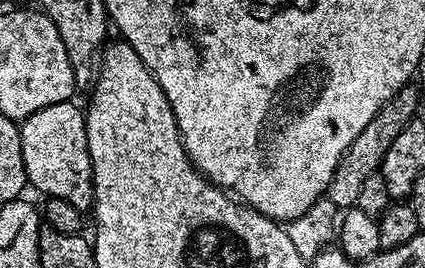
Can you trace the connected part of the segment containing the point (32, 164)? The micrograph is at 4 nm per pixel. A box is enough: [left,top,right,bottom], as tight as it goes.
[20,100,93,210]

